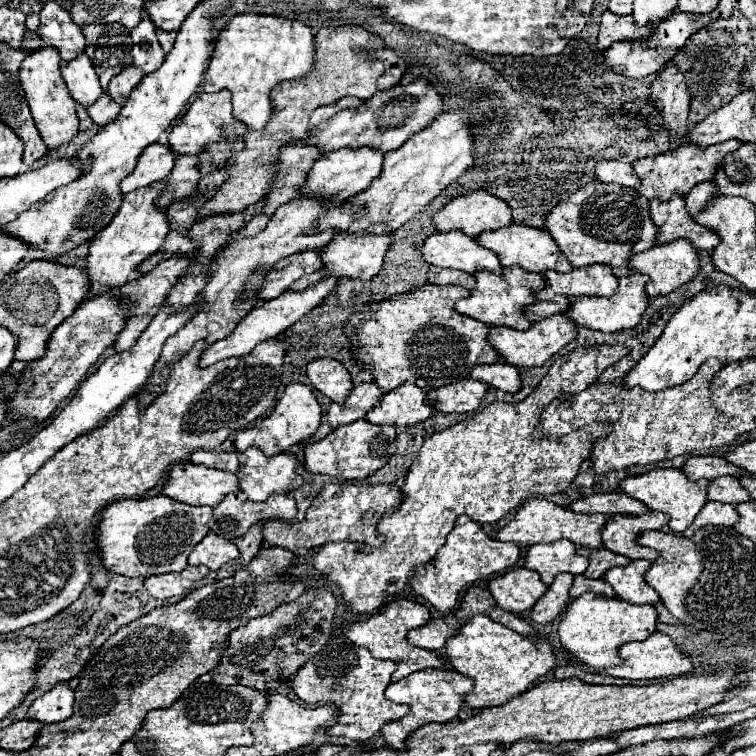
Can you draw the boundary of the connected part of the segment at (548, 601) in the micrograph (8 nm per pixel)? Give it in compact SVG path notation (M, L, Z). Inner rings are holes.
M557 574L553 584L547 588L547 592L537 600L537 604L531 608L531 620L535 624L547 624L553 622L567 606L569 600L569 584L573 584L571 574Z

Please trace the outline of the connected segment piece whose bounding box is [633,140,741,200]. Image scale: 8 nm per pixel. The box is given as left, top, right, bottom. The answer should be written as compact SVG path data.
M729 140L729 142L713 144L713 146L707 146L707 148L699 148L695 144L683 144L679 148L673 148L673 150L665 152L665 154L641 158L641 160L637 160L633 164L635 174L641 178L641 188L637 188L637 192L643 194L645 198L659 196L661 200L669 200L671 194L685 196L685 194L691 192L693 186L711 180L715 170L717 170L717 166L725 158L725 154L737 150L739 146L741 146L739 140Z

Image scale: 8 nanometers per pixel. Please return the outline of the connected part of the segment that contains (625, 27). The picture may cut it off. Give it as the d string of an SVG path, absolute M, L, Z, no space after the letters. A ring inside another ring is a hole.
M605 12L605 18L601 20L601 28L599 28L599 50L603 50L605 46L611 46L613 42L619 40L637 40L637 38L647 38L651 30L655 28L657 23L651 23L649 26L637 28L633 24L633 16L615 16L611 12Z

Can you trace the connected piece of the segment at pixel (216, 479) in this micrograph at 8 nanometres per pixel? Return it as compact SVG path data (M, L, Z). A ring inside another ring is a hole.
M179 462L171 468L163 494L191 506L217 506L223 496L237 490L237 476L191 462Z

